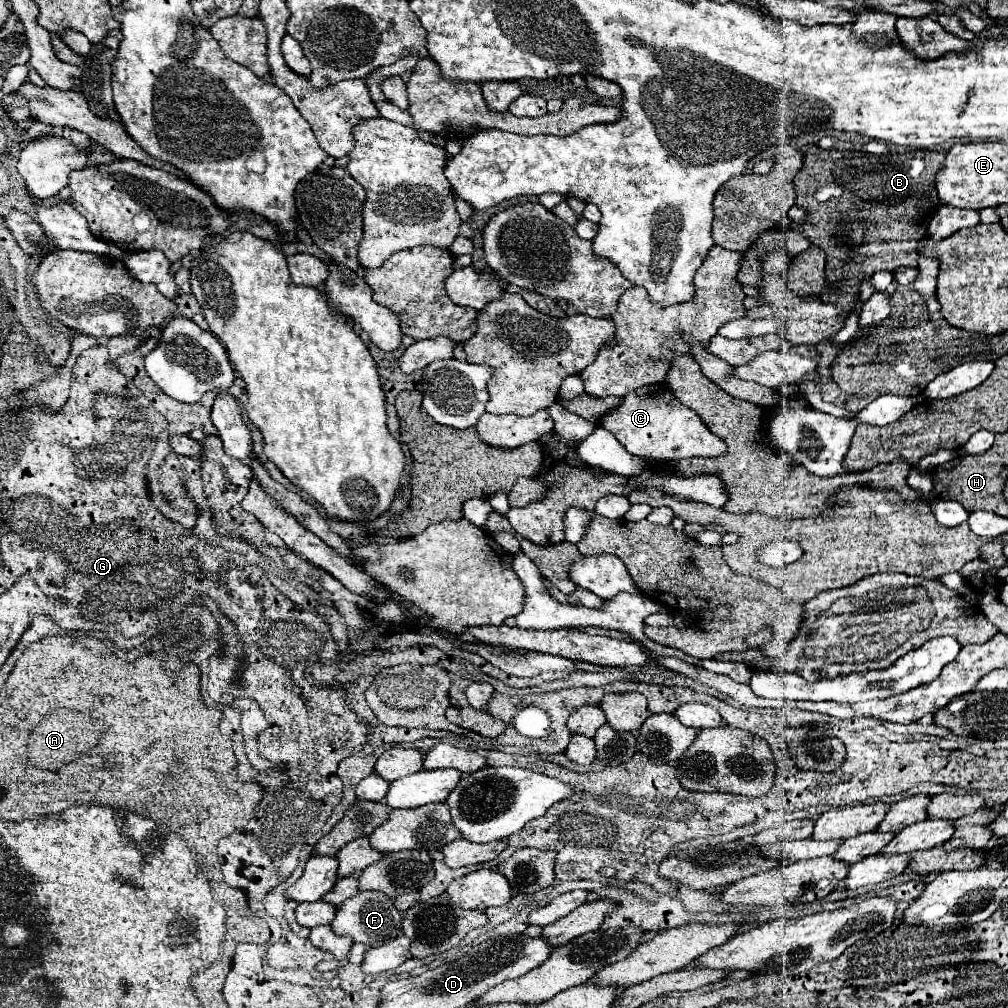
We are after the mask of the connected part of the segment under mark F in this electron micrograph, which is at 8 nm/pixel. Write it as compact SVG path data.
M358 892L356 896L348 898L344 904L336 908L336 918L332 922L334 932L352 936L354 942L362 942L366 946L382 946L394 936L402 934L402 914L396 910L392 900L384 892Z

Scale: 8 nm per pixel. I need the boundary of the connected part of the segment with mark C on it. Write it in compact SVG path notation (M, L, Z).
M664 384L638 388L626 394L624 404L604 416L600 426L606 426L630 454L650 460L716 457L726 451L726 444L690 408L680 404Z

